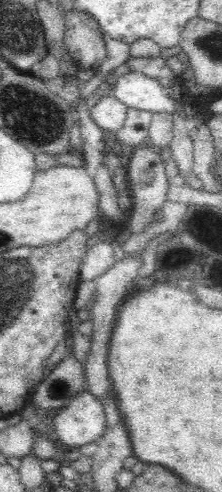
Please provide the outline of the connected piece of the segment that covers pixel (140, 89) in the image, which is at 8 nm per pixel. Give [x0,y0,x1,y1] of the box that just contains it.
[111,71,180,116]

